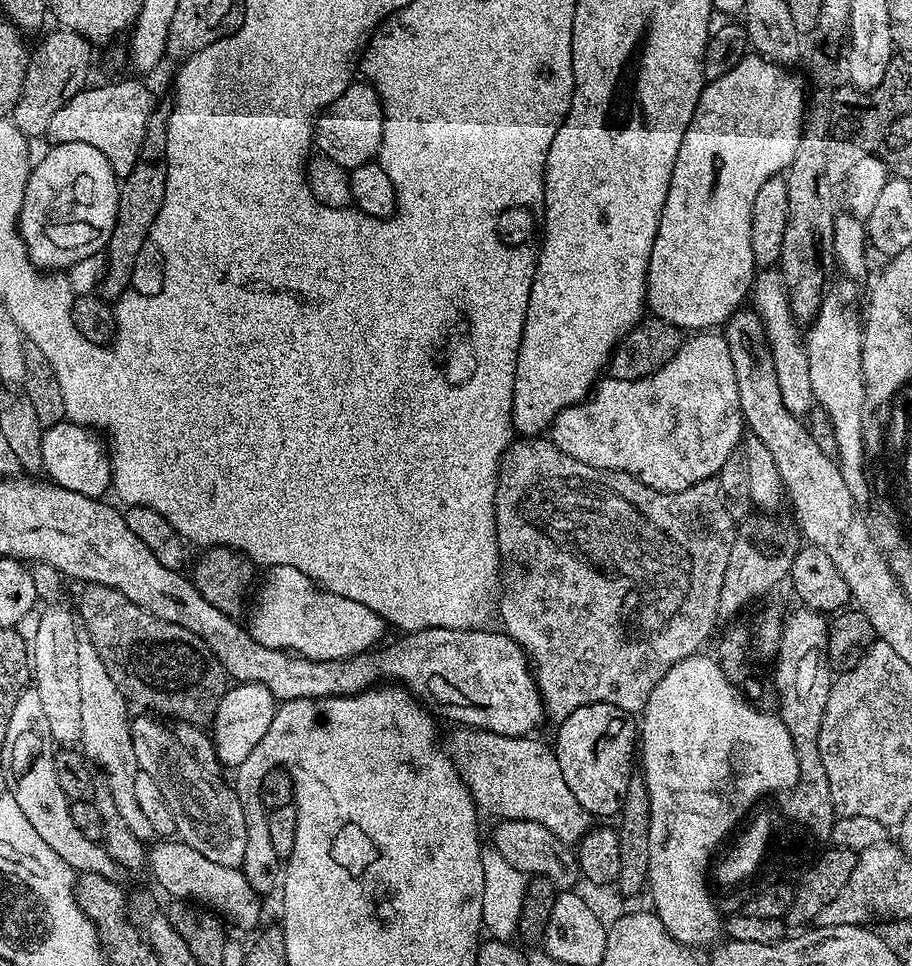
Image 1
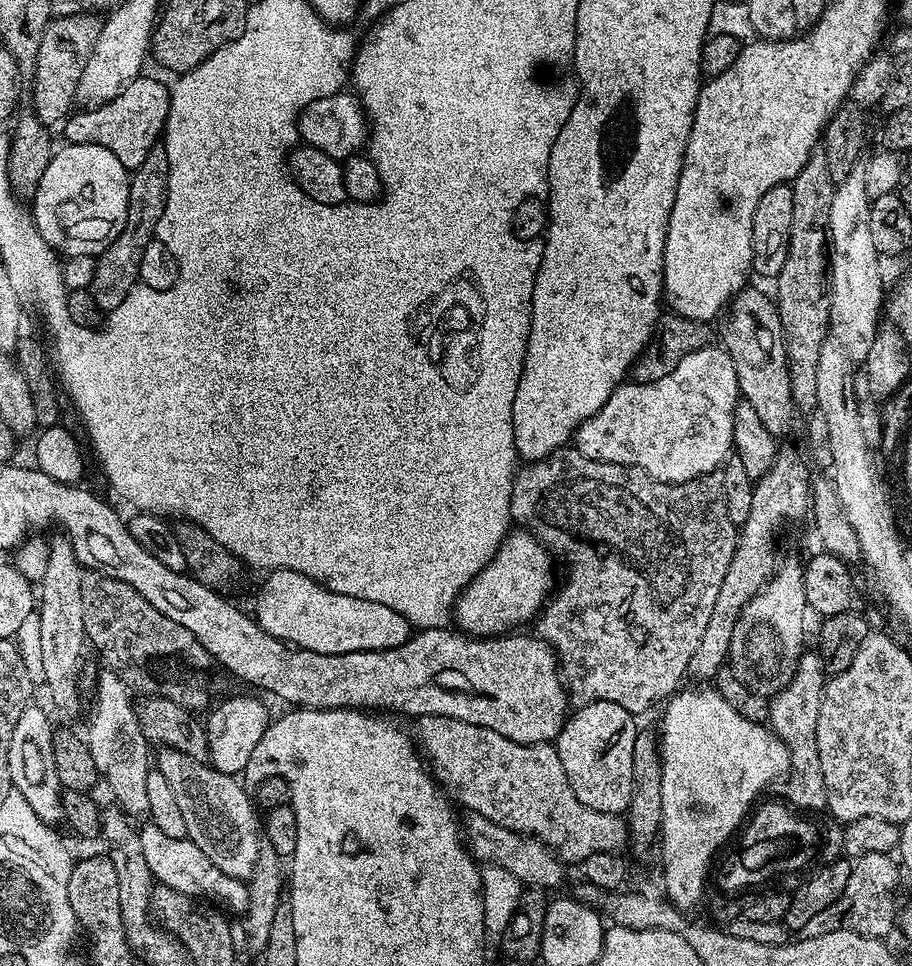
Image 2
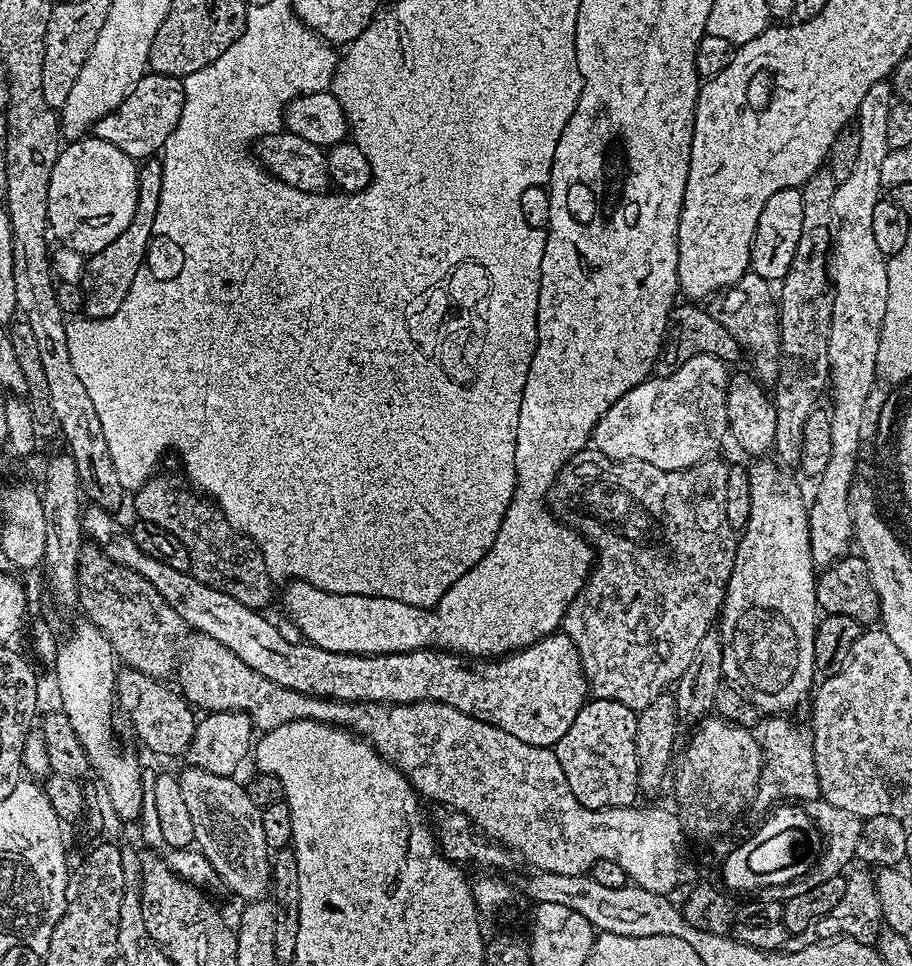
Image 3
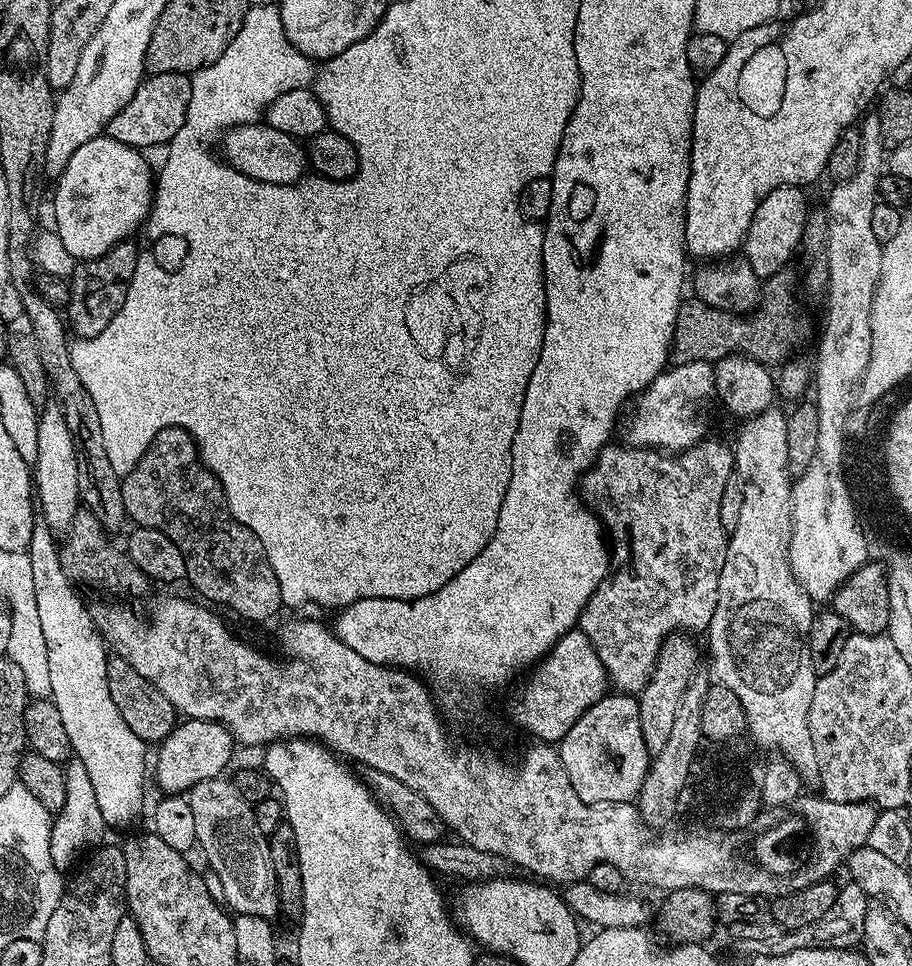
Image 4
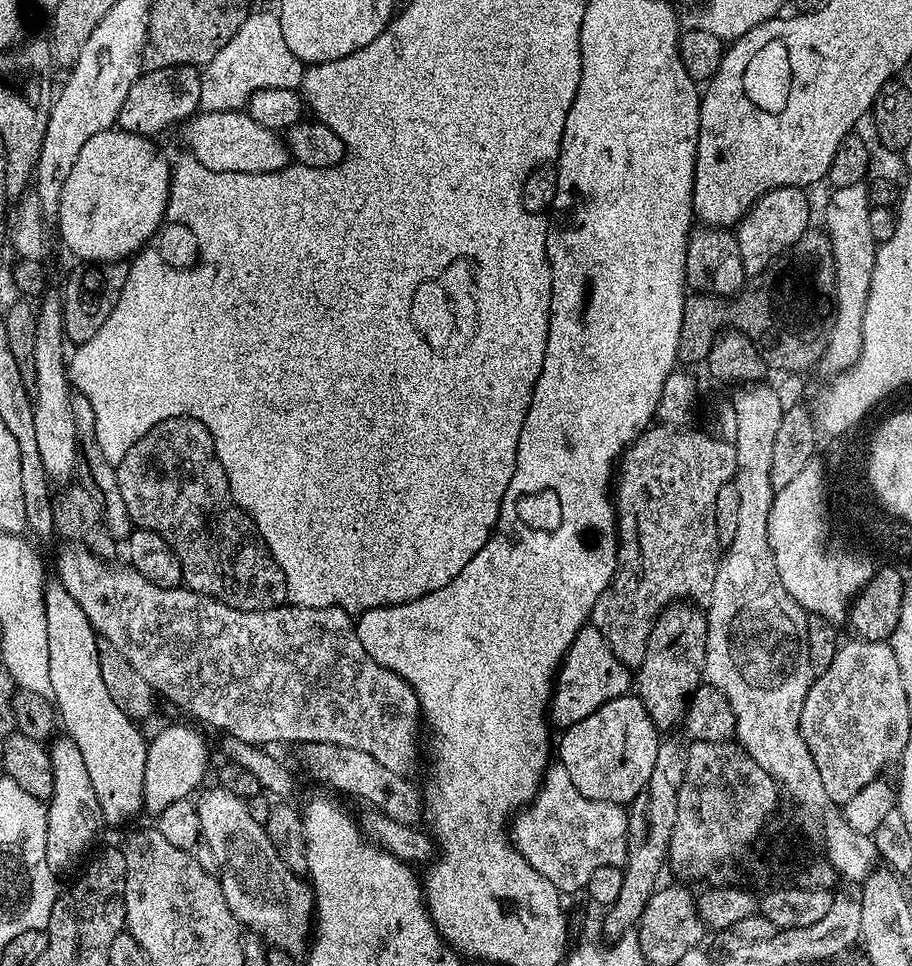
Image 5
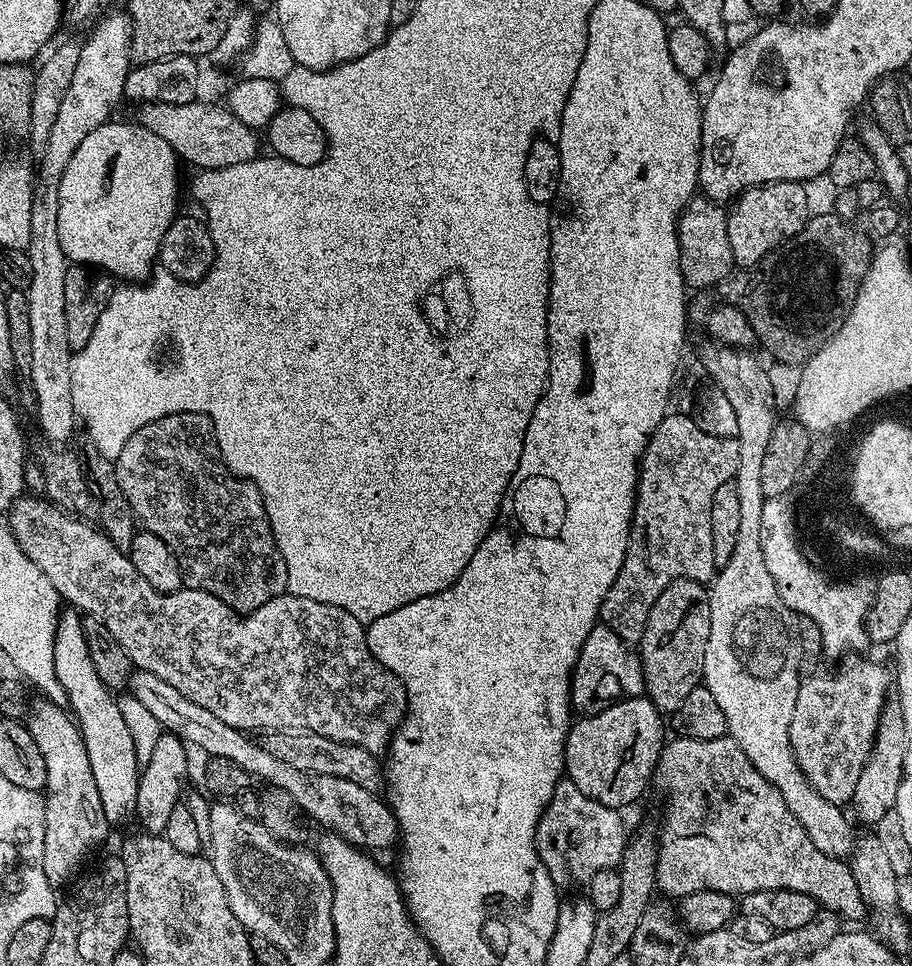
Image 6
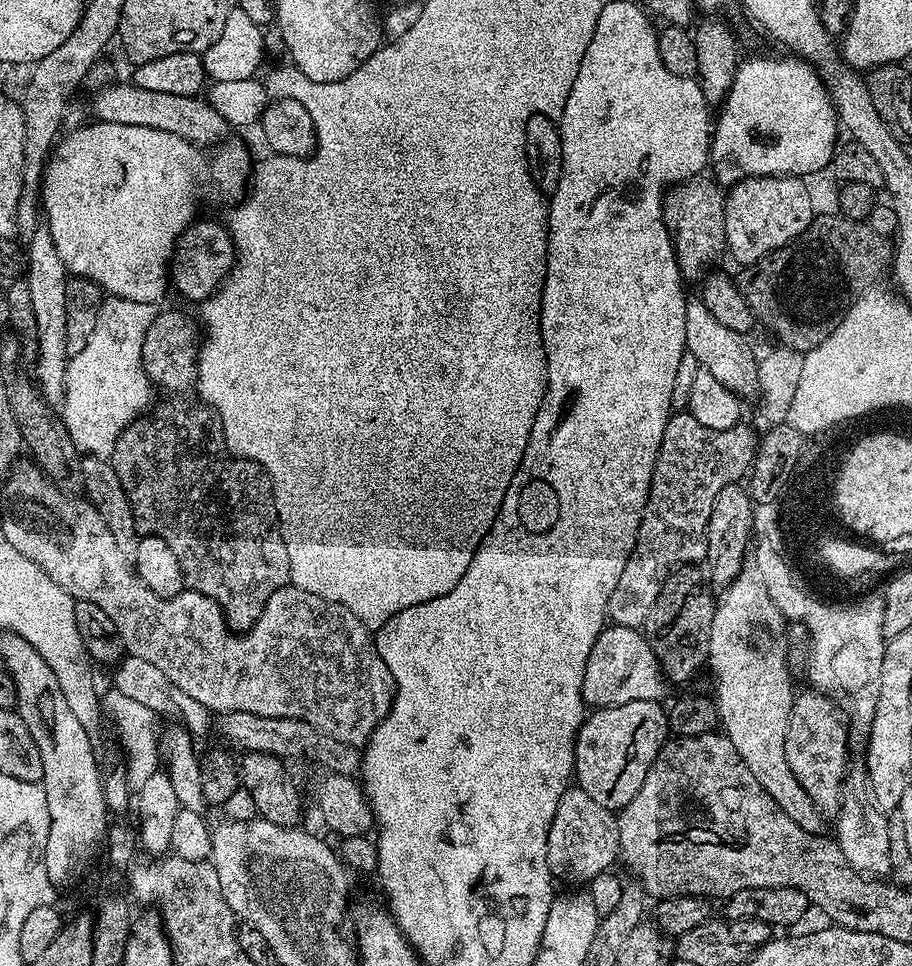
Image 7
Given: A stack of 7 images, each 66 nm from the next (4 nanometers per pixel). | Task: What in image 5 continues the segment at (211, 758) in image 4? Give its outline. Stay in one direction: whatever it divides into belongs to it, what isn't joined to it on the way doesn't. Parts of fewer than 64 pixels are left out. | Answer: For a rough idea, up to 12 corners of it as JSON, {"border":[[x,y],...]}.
{"border":[[184,724],[148,740],[143,811],[201,787],[208,744]]}

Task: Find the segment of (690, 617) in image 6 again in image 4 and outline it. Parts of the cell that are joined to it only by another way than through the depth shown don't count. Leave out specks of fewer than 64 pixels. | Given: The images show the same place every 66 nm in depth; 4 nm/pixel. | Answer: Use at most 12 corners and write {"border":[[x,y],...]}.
{"border":[[669,638],[638,694],[649,753],[666,746],[698,670],[692,638]]}

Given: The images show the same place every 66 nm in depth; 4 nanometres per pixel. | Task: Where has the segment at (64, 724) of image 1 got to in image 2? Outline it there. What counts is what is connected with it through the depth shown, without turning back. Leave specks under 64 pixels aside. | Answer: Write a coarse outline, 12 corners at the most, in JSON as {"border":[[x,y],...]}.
{"border":[[49,535],[40,664],[56,708],[80,708],[84,570]]}

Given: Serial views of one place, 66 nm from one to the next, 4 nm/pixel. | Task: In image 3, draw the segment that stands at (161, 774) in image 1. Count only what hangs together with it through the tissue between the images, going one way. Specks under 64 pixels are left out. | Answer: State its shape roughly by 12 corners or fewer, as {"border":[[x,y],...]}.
{"border":[[185,767],[194,844],[233,897],[269,891],[270,849],[243,783]]}

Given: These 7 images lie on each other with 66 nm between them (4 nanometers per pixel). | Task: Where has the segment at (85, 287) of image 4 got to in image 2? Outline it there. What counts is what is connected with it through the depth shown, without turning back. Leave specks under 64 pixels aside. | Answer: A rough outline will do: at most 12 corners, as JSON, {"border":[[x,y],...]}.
{"border":[[160,142],[128,181],[128,223],[96,257],[97,308],[138,284],[169,174]]}

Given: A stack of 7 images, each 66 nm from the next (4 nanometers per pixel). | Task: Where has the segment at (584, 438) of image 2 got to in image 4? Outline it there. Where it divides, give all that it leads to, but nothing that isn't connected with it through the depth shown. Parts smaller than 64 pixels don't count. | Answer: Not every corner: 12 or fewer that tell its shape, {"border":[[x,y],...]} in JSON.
{"border":[[712,364],[665,367],[627,443],[679,454],[709,435]]}

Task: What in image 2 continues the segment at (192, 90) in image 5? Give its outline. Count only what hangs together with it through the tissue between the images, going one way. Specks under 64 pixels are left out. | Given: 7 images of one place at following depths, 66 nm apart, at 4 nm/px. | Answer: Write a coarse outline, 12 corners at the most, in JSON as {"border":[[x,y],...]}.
{"border":[[141,74],[63,121],[129,170],[168,126],[169,85]]}

